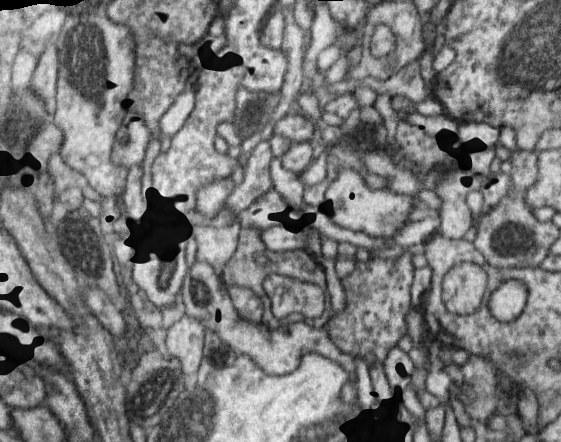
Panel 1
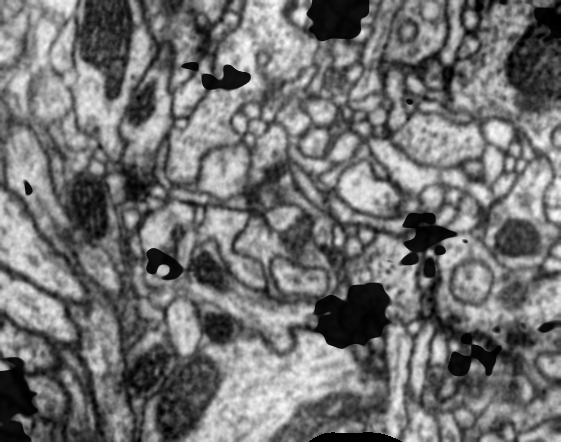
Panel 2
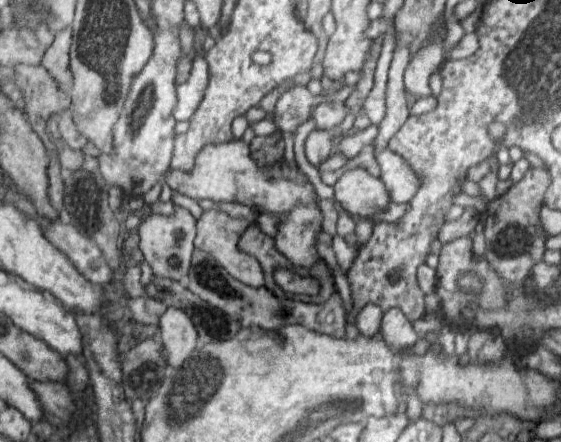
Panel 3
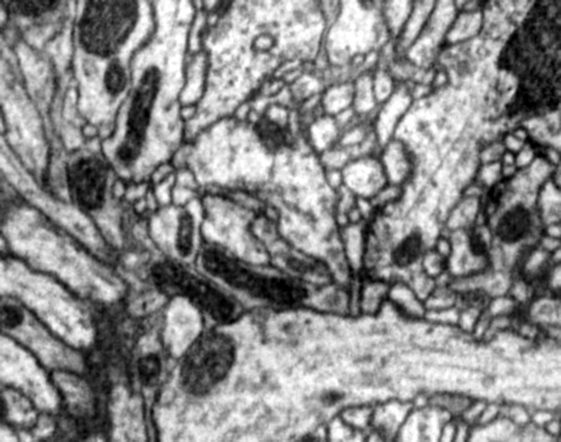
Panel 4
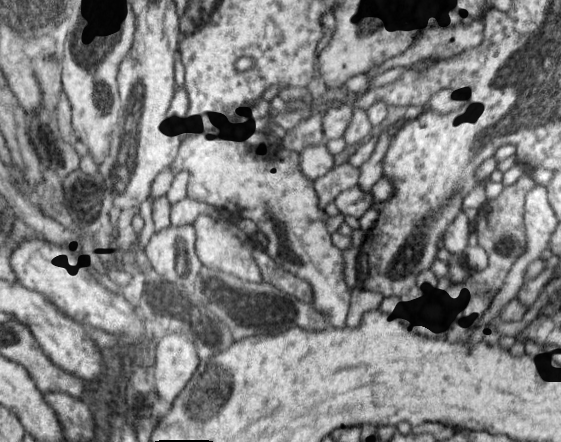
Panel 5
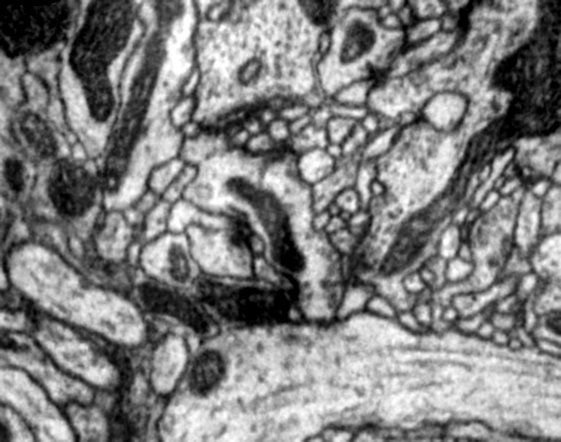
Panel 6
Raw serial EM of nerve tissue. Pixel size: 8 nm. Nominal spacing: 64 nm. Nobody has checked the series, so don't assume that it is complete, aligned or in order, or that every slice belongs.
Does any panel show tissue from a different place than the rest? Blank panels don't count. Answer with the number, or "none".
none

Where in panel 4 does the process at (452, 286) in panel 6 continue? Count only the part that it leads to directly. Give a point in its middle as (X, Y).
(512, 215)

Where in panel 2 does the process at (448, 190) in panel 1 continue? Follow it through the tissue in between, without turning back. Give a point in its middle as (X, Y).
(469, 218)

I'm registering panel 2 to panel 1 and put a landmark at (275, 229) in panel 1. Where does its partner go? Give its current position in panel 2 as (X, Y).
(286, 208)

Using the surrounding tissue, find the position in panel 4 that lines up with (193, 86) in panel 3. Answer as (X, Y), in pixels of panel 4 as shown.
(199, 69)

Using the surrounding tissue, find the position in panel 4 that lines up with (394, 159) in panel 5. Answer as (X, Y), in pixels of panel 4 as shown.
(400, 136)

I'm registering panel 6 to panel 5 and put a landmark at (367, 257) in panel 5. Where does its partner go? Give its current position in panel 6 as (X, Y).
(359, 255)

